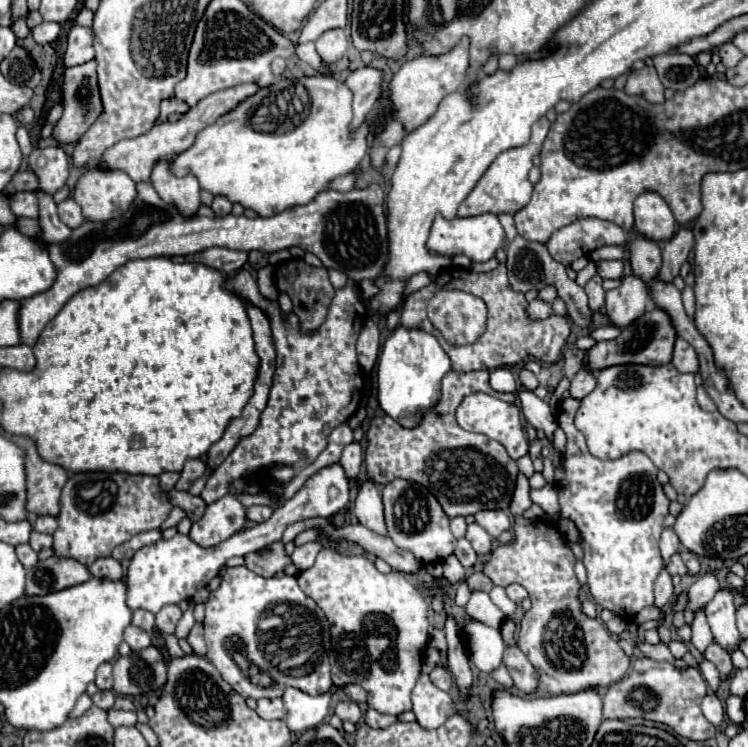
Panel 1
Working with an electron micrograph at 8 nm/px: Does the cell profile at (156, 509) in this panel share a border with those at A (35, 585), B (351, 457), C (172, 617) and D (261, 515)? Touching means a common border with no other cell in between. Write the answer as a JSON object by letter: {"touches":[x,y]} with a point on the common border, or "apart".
{"A":{"touches":[72,558]},"B":"apart","C":"apart","D":"apart"}

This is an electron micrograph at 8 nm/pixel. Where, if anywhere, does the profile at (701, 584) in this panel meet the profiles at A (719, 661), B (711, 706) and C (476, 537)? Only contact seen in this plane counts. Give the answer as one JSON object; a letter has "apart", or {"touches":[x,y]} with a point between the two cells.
{"A":"apart","B":"apart","C":"apart"}

